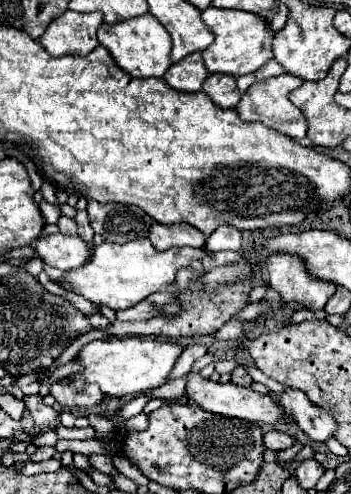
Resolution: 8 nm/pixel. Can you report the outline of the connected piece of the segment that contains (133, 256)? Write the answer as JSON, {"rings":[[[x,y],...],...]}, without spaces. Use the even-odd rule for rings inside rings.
{"rings":[[[138,238],[138,240],[132,240],[128,244],[108,244],[108,242],[102,242],[100,246],[96,246],[94,250],[94,256],[90,258],[88,264],[76,268],[76,270],[68,270],[66,276],[62,276],[60,280],[56,280],[56,284],[66,284],[70,286],[70,290],[78,296],[84,296],[86,300],[90,300],[92,304],[98,304],[98,306],[106,306],[106,308],[112,308],[112,310],[122,310],[122,308],[130,308],[134,304],[138,304],[140,300],[144,300],[146,296],[154,294],[154,292],[160,292],[160,290],[166,290],[172,286],[172,282],[176,280],[176,270],[182,268],[182,266],[188,266],[192,260],[202,260],[206,254],[206,250],[200,250],[200,248],[170,248],[170,250],[164,250],[164,252],[158,252],[148,238]]]}

